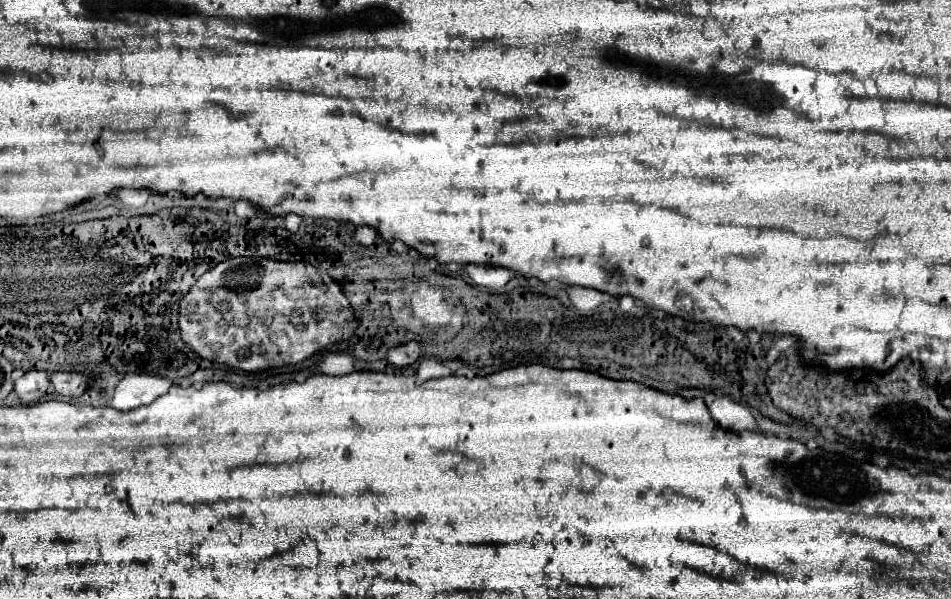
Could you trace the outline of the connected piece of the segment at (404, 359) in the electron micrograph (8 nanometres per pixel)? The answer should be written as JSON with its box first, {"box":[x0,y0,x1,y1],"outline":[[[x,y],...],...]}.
{"box":[386,341,420,367],"outline":[[[408,341],[386,353],[386,361],[396,367],[410,367],[418,361],[418,357],[420,357],[420,345],[416,341]]]}

